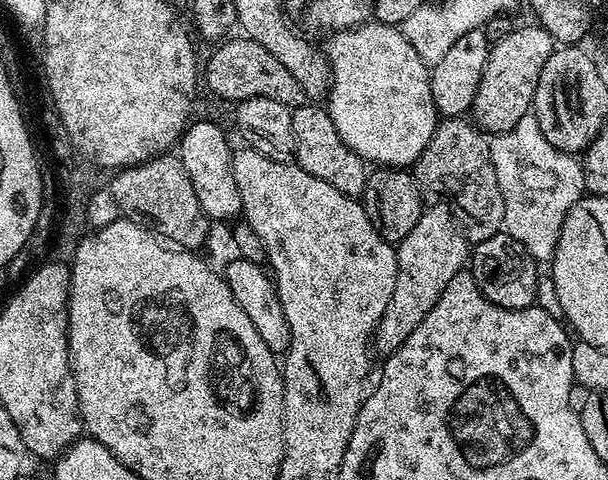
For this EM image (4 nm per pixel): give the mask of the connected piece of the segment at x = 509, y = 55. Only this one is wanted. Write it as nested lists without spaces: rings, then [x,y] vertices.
[[[537,23],[525,25],[522,29],[521,26],[514,27],[499,43],[491,46],[471,110],[478,129],[489,135],[510,133],[519,119],[530,116],[539,71],[543,71],[543,63],[547,63],[554,48],[553,37]]]

